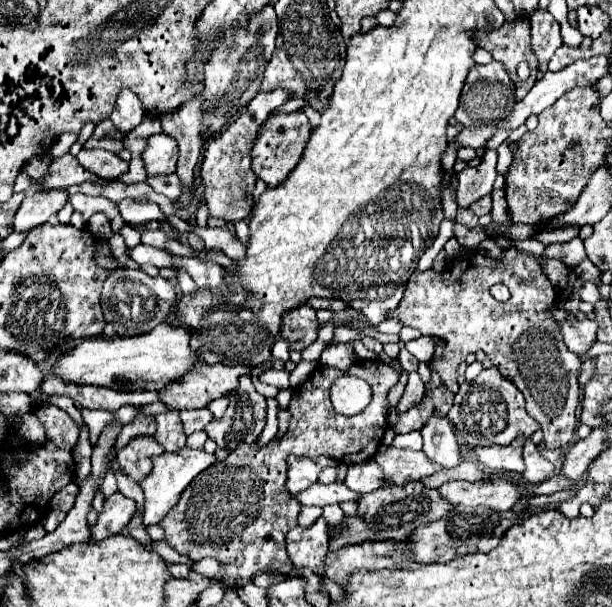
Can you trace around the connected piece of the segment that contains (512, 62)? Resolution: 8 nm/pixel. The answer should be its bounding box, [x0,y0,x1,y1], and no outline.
[473,17,537,101]

